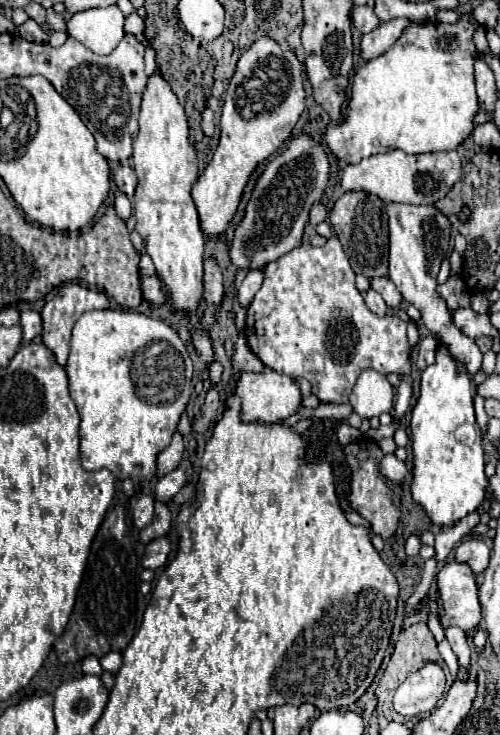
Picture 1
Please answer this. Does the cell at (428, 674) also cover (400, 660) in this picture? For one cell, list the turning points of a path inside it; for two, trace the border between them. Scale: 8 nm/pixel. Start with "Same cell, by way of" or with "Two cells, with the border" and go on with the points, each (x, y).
Two cells, with the border (410, 720), (395, 711), (393, 697), (397, 687), (407, 678), (409, 673), (420, 669), (428, 660), (435, 660), (439, 663)

